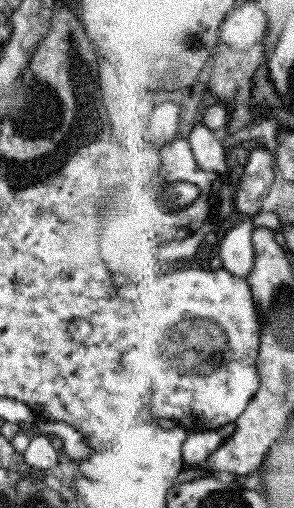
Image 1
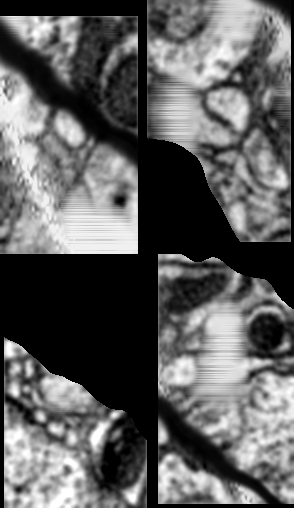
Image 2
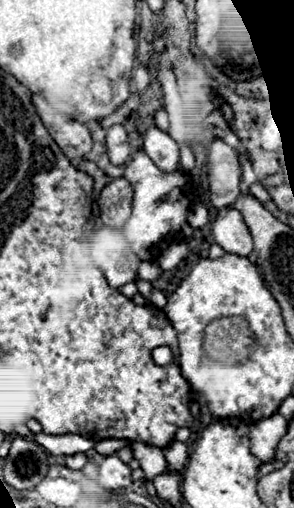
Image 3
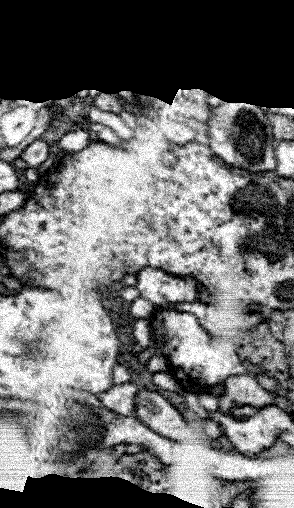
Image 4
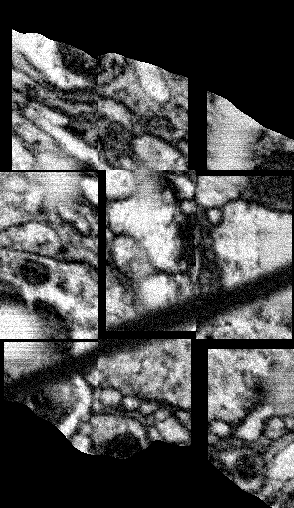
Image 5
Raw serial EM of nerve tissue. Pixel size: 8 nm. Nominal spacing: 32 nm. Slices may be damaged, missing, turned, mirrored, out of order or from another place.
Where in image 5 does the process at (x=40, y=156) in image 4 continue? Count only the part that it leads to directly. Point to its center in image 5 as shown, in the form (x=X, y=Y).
(x=274, y=430)

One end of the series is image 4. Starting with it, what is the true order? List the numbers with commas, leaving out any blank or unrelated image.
4, 5, 3, 2, 1

